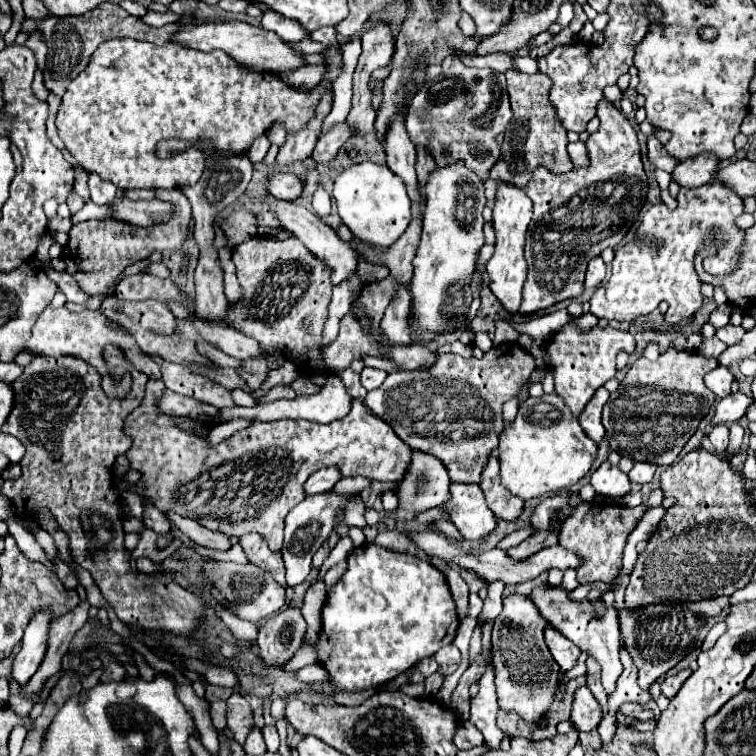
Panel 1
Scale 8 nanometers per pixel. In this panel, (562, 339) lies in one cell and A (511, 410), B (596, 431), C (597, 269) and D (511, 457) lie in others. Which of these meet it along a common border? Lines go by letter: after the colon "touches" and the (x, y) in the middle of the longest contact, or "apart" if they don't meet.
A: apart
B: touches (589, 400)
C: apart
D: touches (565, 403)

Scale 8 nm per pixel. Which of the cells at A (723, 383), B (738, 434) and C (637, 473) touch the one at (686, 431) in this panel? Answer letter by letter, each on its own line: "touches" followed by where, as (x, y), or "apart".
A: touches (705, 383)
B: apart
C: touches (646, 462)

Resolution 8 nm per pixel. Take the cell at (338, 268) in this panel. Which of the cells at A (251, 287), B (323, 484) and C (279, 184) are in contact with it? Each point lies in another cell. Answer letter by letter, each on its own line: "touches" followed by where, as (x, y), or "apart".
A: touches (315, 258)
B: apart
C: touches (282, 199)

